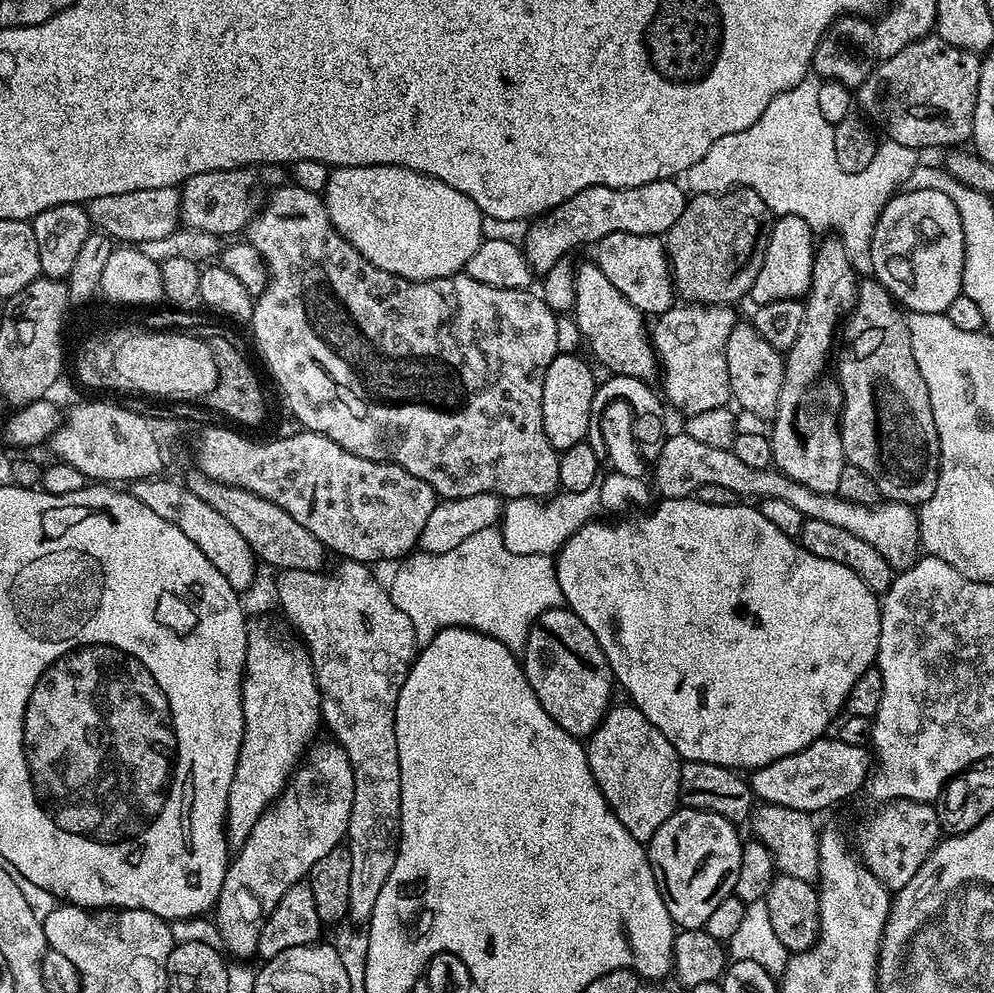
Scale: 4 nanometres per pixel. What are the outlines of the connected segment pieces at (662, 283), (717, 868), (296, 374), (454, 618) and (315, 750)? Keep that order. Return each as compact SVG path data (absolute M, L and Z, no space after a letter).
M625 232L606 234L606 238L596 243L594 252L594 263L600 267L602 274L614 282L618 294L622 294L622 298L626 298L626 302L630 302L639 312L659 314L673 307L672 270L669 268L665 241L661 237Z
M680 806L675 814L666 818L666 822L662 822L662 826L658 826L654 838L647 841L648 861L654 870L656 885L660 887L666 910L670 910L670 918L677 929L703 928L706 918L710 918L710 913L735 893L738 862L742 862L742 837L736 832L739 832L737 825L718 814Z
M291 182L275 189L265 199L260 211L248 223L246 239L262 254L269 275L266 290L255 297L252 305L252 336L273 382L280 387L301 429L330 438L330 442L342 446L342 450L350 454L358 454L358 458L397 464L402 470L414 474L414 478L422 478L422 482L434 489L437 497L445 500L491 492L505 501L514 498L543 500L556 495L560 488L560 457L556 448L550 446L550 438L546 438L546 426L542 426L542 386L546 382L546 370L558 354L558 316L540 294L522 288L506 290L486 286L466 274L437 280L407 280L386 270L378 270L374 262L366 262L366 258L346 238L342 238L342 234L338 234L334 222L330 222L323 195L302 190Z
M496 526L478 530L478 534L466 538L466 542L454 546L454 550L446 550L444 554L413 551L400 566L392 576L392 584L390 583L392 601L398 610L402 610L402 614L406 614L406 618L410 618L416 643L420 646L429 644L439 632L447 628L472 628L490 638L498 638L502 646L520 654L526 646L532 623L546 610L564 604L562 586L558 586L555 559L542 554L510 554L502 542L500 529Z
M325 738L313 743L305 751L297 769L288 777L284 791L273 800L271 806L258 818L254 830L244 843L239 845L240 852L231 857L222 890L216 899L214 922L224 939L224 948L232 951L236 958L256 956L258 938L266 918L282 902L282 894L290 886L301 883L311 873L319 860L326 858L330 850L341 847L348 835L350 810L354 806L354 770L348 761L346 750L331 739Z

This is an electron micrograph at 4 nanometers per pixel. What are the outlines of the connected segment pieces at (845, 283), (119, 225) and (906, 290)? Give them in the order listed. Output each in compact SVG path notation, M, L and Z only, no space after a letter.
M839 238L821 240L824 241L816 244L812 281L804 300L802 327L798 329L798 338L794 338L794 346L786 352L782 390L770 420L770 439L772 463L777 472L820 496L831 496L838 493L838 481L846 463L840 425L834 408L822 400L812 400L812 387L819 382L828 360L830 364L834 352L832 343L836 336L838 340L838 329L856 304L858 273Z
M147 188L130 190L126 194L106 194L106 198L87 201L88 216L92 219L93 229L105 232L113 241L128 246L139 246L157 238L166 238L181 227L180 188Z
M938 190L897 192L882 210L872 235L872 272L875 279L879 280L886 291L892 295L893 301L899 302L908 312L947 313L950 302L954 302L954 298L962 295L963 269L962 218L954 202L950 202L950 198L946 198L946 194Z

